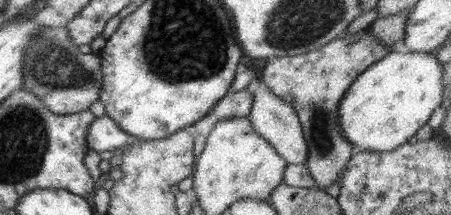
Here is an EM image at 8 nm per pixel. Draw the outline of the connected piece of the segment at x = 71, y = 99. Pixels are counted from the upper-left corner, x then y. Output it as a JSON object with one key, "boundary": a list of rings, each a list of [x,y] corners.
{"boundary":[[[65,24],[45,26],[26,47],[22,63],[21,88],[35,94],[48,111],[58,115],[87,112],[94,102],[99,102],[102,88],[101,62],[98,54],[84,54],[68,38]]]}

